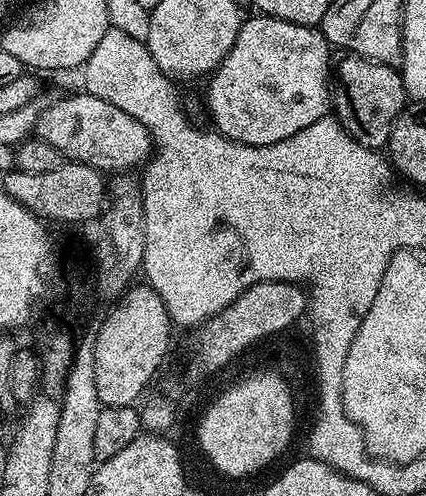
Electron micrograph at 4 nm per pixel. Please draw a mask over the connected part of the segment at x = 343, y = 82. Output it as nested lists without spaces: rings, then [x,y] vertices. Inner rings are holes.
[[[346,53],[341,57],[343,59],[336,63],[336,90],[332,95],[336,118],[343,129],[364,146],[385,148],[390,141],[392,125],[405,112],[408,102],[401,70],[365,59],[362,55]]]

